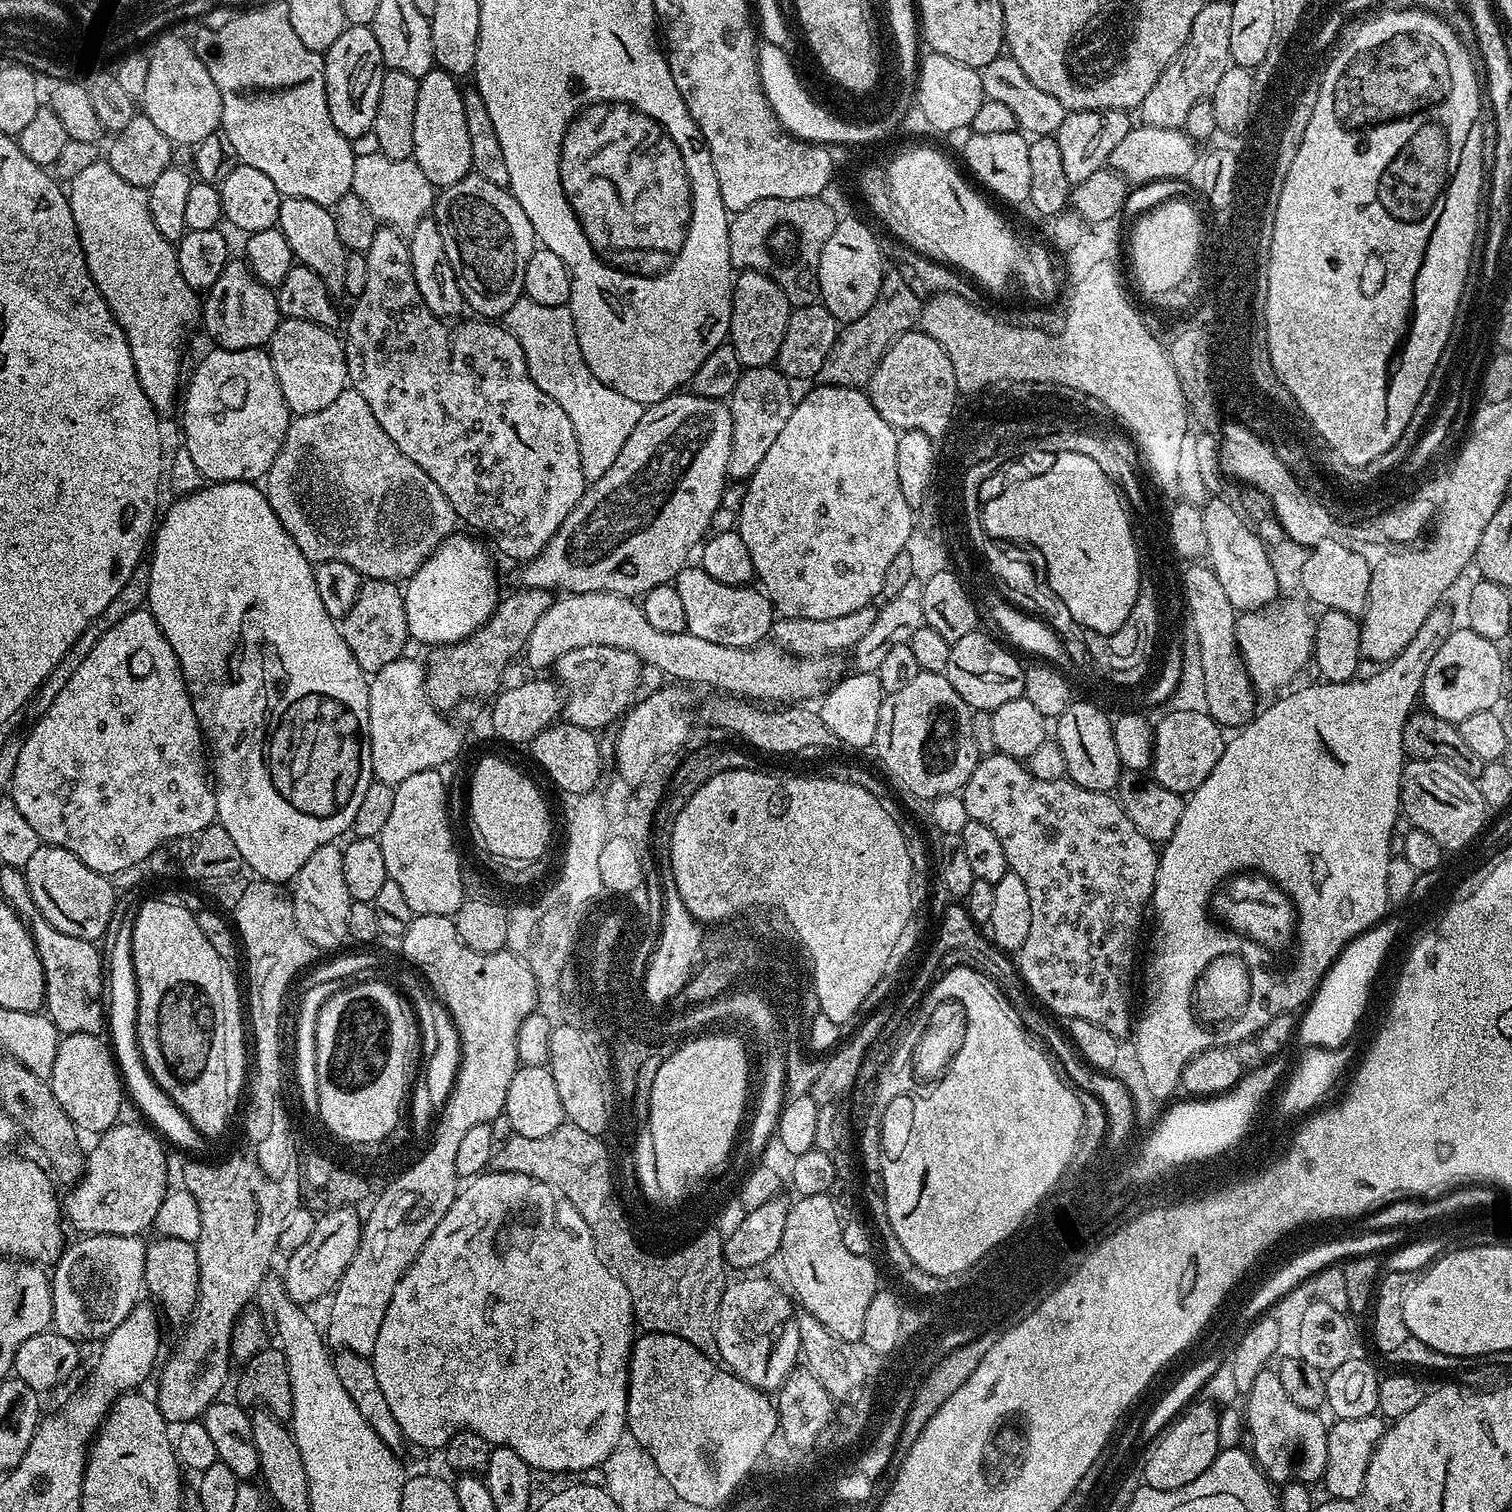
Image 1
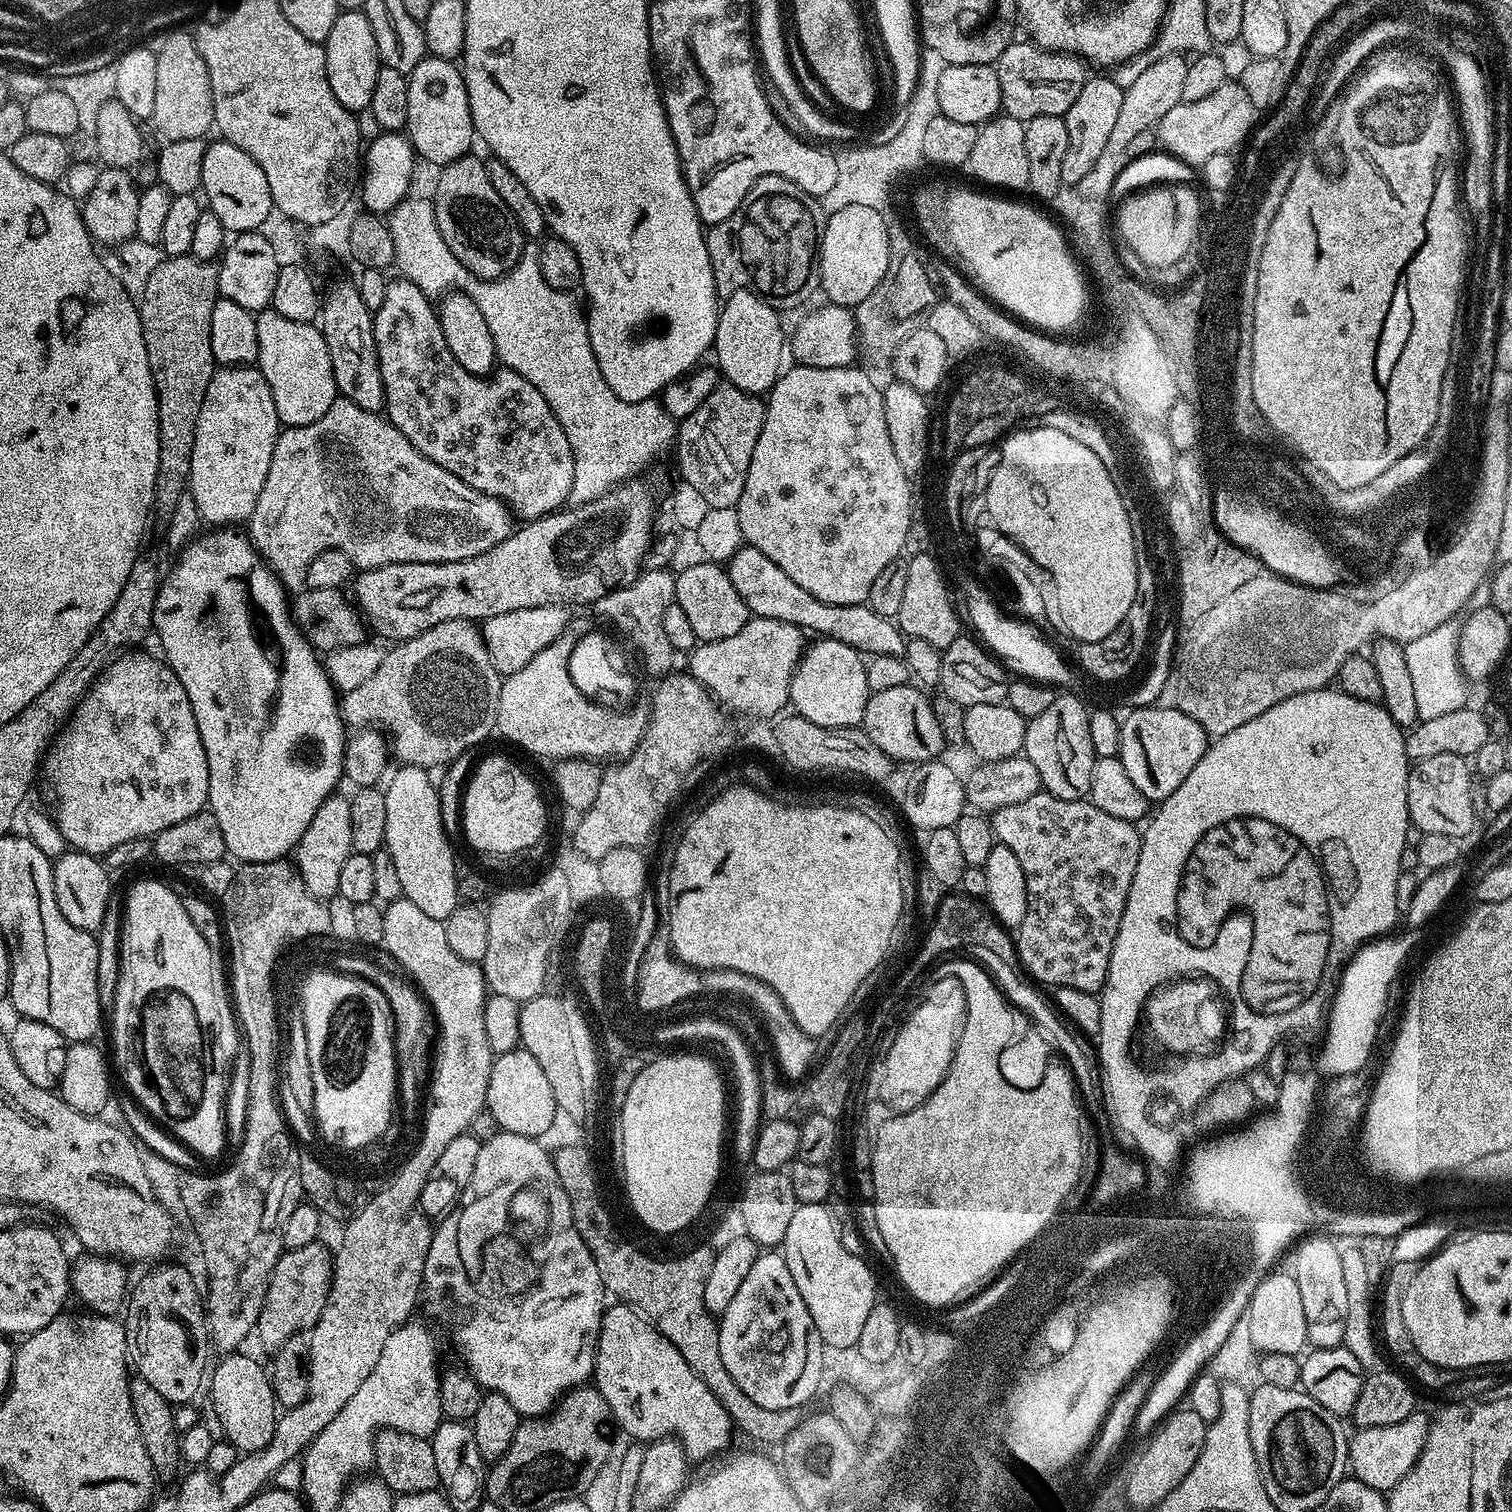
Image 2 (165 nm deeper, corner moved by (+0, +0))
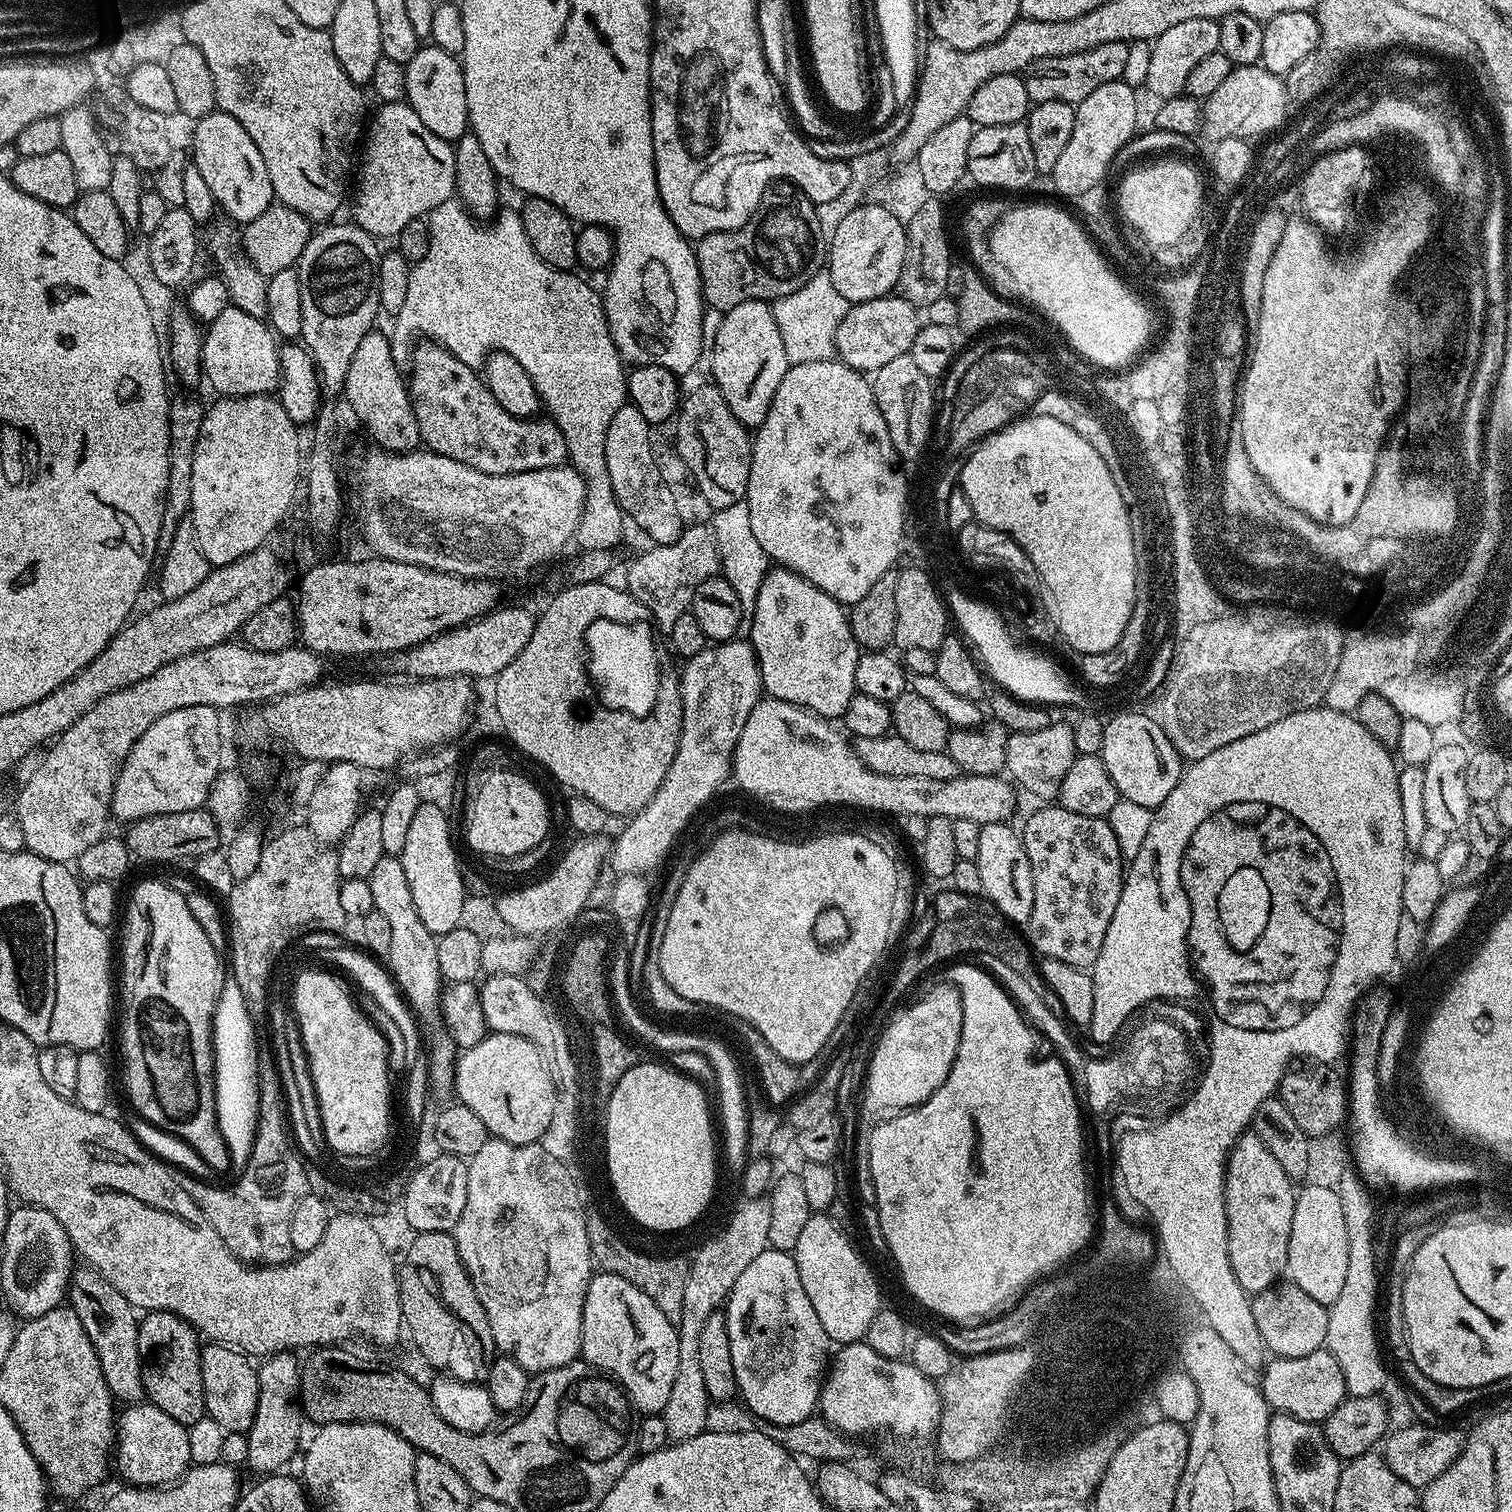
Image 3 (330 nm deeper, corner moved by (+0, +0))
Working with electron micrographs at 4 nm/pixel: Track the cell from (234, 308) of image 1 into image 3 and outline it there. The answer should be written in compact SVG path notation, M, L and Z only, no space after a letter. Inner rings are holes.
M229 306L207 325L202 346L202 376L214 391L225 396L267 396L280 386L280 344L264 320Z

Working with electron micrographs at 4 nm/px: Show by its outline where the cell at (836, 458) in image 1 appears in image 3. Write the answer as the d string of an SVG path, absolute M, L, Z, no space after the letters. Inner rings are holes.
M836 358L791 365L782 378L782 386L778 386L778 394L774 394L774 402L770 402L770 410L766 418L760 427L755 429L752 442L746 503L750 510L750 526L758 546L762 546L769 561L798 573L814 586L818 586L818 590L830 594L830 598L834 598L838 603L845 606L856 604L858 598L865 596L870 586L874 586L874 582L882 578L882 574L891 572L897 567L900 514L908 508L906 488L910 485L900 473L900 467L902 467L901 461L890 442L890 430L886 430L886 418L882 418L882 410L878 410L878 402L874 398L872 385L865 373L856 371L849 364L841 364Z

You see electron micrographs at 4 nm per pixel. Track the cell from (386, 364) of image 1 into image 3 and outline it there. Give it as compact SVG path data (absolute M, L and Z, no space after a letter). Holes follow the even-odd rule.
M420 342L410 353L412 380L407 381L418 418L423 447L446 458L454 458L486 474L518 474L526 470L559 468L569 459L566 438L551 419L519 420L506 414L484 385L481 373L466 366L450 350L435 342Z

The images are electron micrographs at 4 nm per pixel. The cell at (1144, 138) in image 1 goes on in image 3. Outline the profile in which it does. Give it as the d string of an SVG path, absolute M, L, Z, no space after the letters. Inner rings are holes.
M1236 66L1230 78L1226 78L1226 82L1222 82L1222 86L1218 86L1218 90L1203 101L1202 132L1212 142L1224 138L1248 140L1252 136L1264 136L1267 132L1275 133L1285 127L1289 119L1288 108L1290 101L1281 77L1270 74L1263 66Z

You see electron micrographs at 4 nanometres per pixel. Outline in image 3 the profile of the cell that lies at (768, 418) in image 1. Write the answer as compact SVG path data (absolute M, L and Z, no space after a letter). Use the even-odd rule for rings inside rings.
M707 383L683 397L674 420L674 449L691 479L696 479L700 496L712 510L719 510L739 504L747 497L753 437L749 429L730 414L730 406L726 406L726 398L722 398L715 383Z

